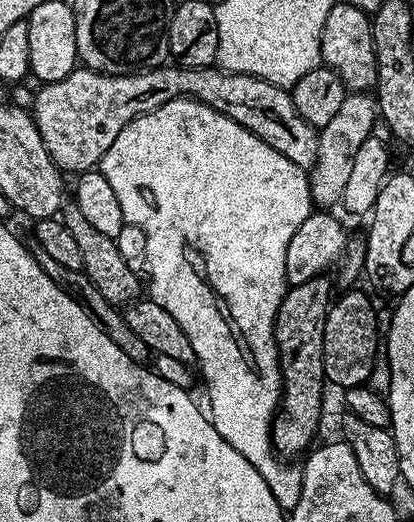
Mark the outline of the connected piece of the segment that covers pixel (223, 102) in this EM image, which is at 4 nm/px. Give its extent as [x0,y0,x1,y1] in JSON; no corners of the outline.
[33,63,318,175]

